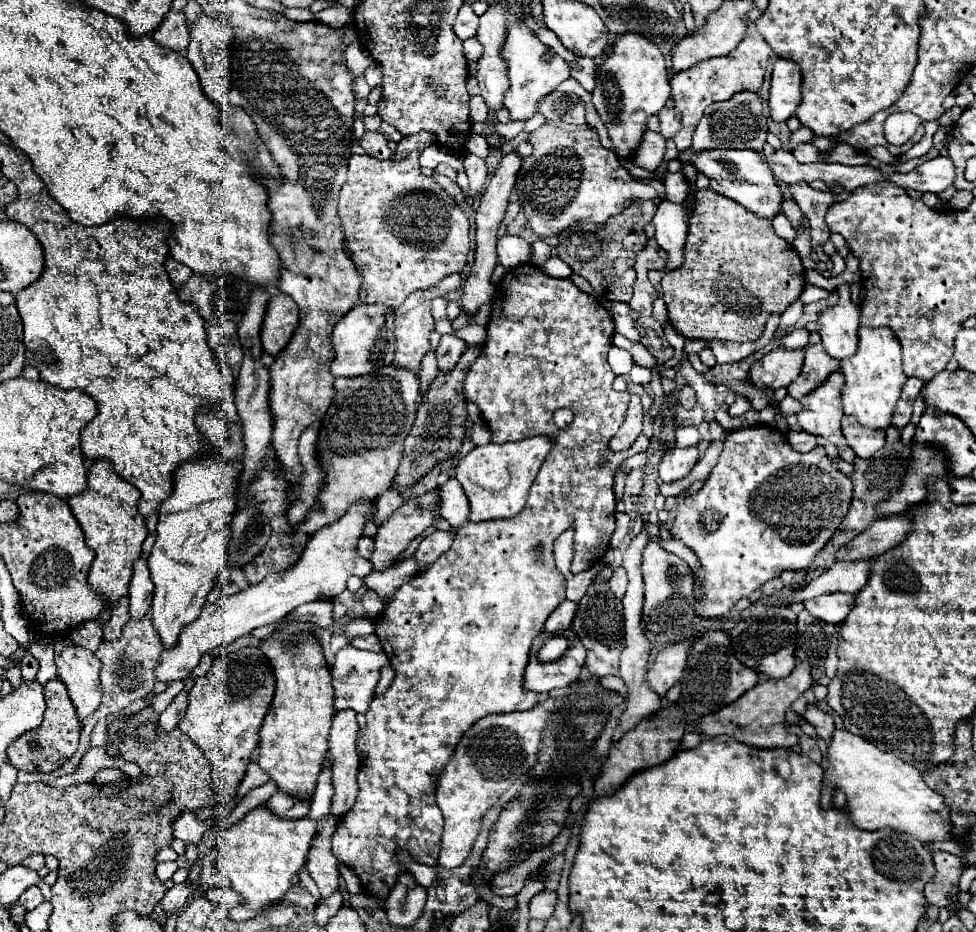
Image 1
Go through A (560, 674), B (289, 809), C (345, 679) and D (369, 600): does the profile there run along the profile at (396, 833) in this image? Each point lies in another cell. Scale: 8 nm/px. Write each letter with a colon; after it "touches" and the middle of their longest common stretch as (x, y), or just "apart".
A: touches (527, 664)
B: apart
C: touches (369, 705)
D: touches (380, 612)

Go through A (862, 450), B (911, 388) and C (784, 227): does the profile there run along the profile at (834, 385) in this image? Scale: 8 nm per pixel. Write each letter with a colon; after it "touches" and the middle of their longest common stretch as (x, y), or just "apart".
A: touches (846, 439)
B: apart
C: apart

